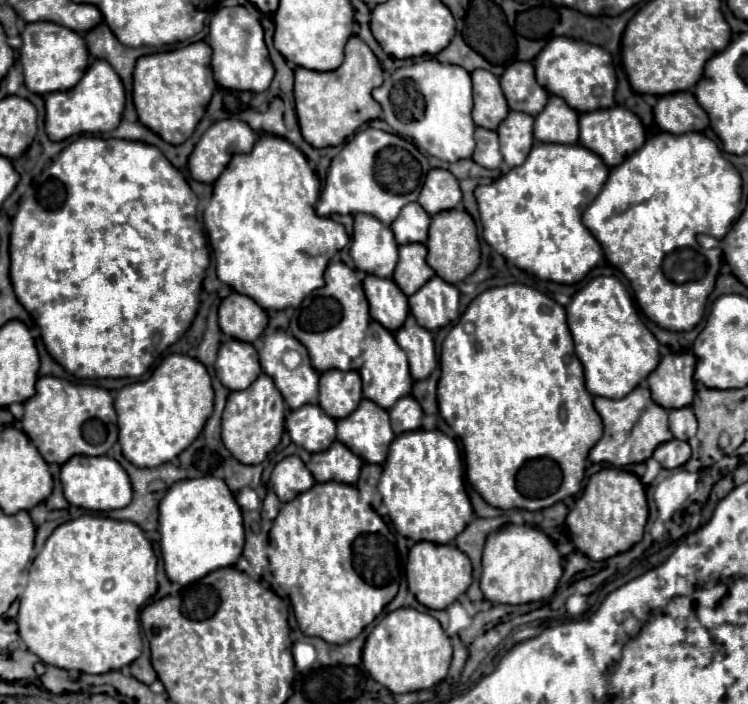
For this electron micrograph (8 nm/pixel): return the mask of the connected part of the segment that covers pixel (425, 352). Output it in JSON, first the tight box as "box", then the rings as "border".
{"box":[395,315,437,381],"border":[[[413,315],[405,319],[403,327],[395,331],[395,339],[401,345],[401,349],[409,357],[409,369],[415,381],[427,379],[431,371],[437,367],[437,357],[435,357],[435,345],[433,345],[433,335],[421,327]]]}

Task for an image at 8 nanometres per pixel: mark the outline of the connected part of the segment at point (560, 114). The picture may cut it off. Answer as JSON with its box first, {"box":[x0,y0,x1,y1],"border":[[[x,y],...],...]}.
{"box":[535,95,579,143],"border":[[[551,95],[545,109],[535,117],[535,139],[541,143],[577,143],[579,113],[561,97]]]}

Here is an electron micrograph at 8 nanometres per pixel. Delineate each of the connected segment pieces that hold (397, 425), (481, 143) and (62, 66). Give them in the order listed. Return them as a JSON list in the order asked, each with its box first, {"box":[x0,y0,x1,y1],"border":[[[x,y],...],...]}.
[{"box":[389,395,423,435],"border":[[[407,395],[405,399],[399,399],[389,409],[389,415],[391,415],[391,427],[393,427],[395,435],[401,435],[405,431],[421,429],[423,409],[421,409],[421,405],[411,395]]]},{"box":[473,127,503,169],"border":[[[477,127],[475,129],[475,153],[473,153],[473,161],[479,163],[485,169],[499,169],[503,163],[503,155],[499,151],[499,139],[497,133],[485,127]]]},{"box":[19,21,89,95],"border":[[[37,21],[37,23],[27,23],[27,27],[21,33],[21,39],[23,45],[19,51],[19,61],[29,91],[43,95],[53,91],[67,91],[69,87],[75,87],[79,83],[89,63],[89,51],[79,33],[69,31],[67,27],[61,27],[57,23]]]}]

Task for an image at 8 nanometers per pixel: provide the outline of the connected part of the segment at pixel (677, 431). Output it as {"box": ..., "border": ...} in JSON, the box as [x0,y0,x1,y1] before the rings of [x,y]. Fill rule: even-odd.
{"box":[669,407,697,439],"border":[[[691,407],[669,411],[669,429],[675,439],[691,439],[697,431],[697,419]]]}

